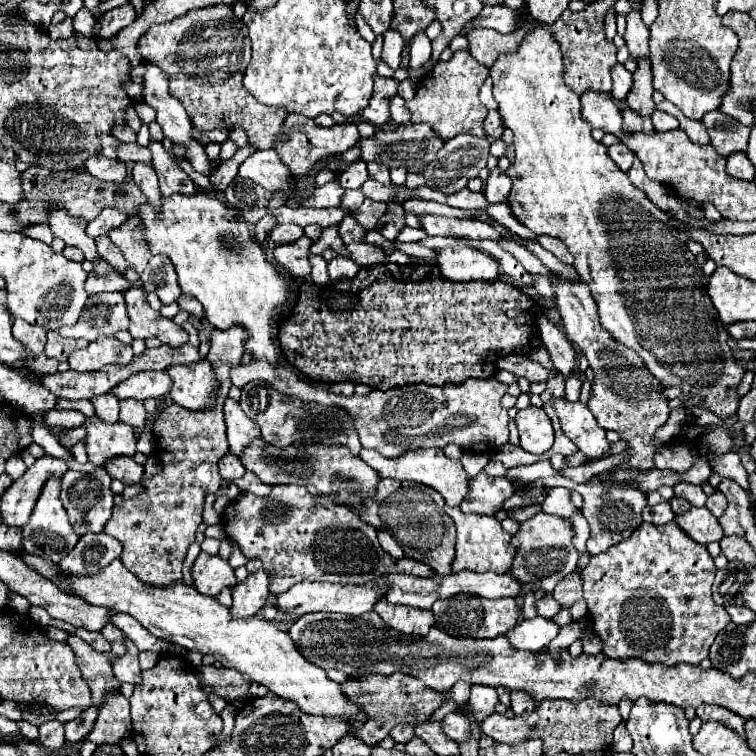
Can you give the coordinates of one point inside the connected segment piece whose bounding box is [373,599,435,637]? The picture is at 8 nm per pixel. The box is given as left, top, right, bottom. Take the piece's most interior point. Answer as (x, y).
(408, 621)

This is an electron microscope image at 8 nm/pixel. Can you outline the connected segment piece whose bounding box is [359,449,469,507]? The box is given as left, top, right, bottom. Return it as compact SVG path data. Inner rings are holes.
M363 449L359 457L383 477L391 477L397 481L413 481L415 479L417 483L433 487L435 491L439 491L443 495L443 499L449 507L459 507L469 491L469 477L467 477L461 461L449 459L441 449L415 449L415 451L403 453L403 457L399 457L399 459L387 459L387 457L379 455L377 451Z

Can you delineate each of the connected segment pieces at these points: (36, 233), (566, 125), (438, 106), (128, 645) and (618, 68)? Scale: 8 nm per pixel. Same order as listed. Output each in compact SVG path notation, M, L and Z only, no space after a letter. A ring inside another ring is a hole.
M35 225L35 227L25 227L21 233L23 233L23 235L31 235L31 237L35 237L35 239L39 239L39 241L47 243L47 245L51 245L51 242L54 239L51 229L49 229L49 225Z
M521 7L521 9L517 9L517 11L519 11L519 29L529 27L529 31L525 33L525 37L523 37L523 41L519 43L517 51L513 51L513 53L501 53L499 59L497 59L497 63L493 63L493 67L491 67L493 97L495 97L495 101L499 103L499 115L503 117L505 127L509 127L509 129L513 131L513 137L515 137L515 143L513 143L513 147L515 147L515 161L513 161L513 165L507 169L507 175L509 175L511 181L513 181L511 195L509 195L509 201L507 201L507 203L509 203L513 215L515 215L525 227L529 227L535 235L543 235L543 233L545 233L545 235L551 235L551 237L557 237L557 239L565 241L565 245L569 247L571 255L575 257L575 269L577 269L579 277L581 277L583 281L587 281L587 285L591 287L591 295L593 295L593 299L595 299L595 303L597 303L597 307L599 307L599 321L601 321L603 329L609 331L611 337L613 337L617 343L621 343L621 345L633 349L633 351L643 359L643 363L645 363L645 367L651 371L651 375L655 375L655 379L657 379L663 387L679 387L679 389L681 389L681 397L687 397L687 395L699 397L699 399L701 399L699 407L709 409L709 411L715 413L719 419L729 419L729 417L733 417L733 415L737 413L739 399L741 399L739 393L737 393L737 387L739 387L743 375L745 375L745 367L733 357L733 351L731 351L731 347L729 347L729 333L727 333L723 321L719 319L717 309L715 309L711 297L707 295L707 277L705 277L703 271L701 271L701 263L703 263L705 259L703 259L703 257L695 257L695 255L687 249L687 245L685 245L683 237L679 235L679 231L673 229L673 221L669 219L669 215L663 213L663 211L661 211L661 209L659 209L659 207L657 207L641 189L637 189L637 187L631 183L631 179L627 177L627 173L623 173L623 171L611 161L611 157L609 157L609 153L607 153L607 147L601 145L599 141L595 141L595 139L591 137L591 129L593 129L591 123L583 121L581 115L579 115L579 95L573 93L573 91L565 85L565 81L563 81L563 57L561 57L561 47L559 47L559 43L555 41L553 31L549 31L543 23L539 23L537 19L533 19L527 7Z
M455 51L449 61L439 61L433 71L419 81L415 99L407 101L411 111L411 123L427 123L437 133L437 137L447 143L451 137L459 133L471 133L477 137L485 137L483 119L487 115L487 107L479 101L477 93L483 81L489 77L489 69L477 63L469 51Z
M123 639L123 645L125 645L125 655L123 657L117 657L113 661L113 673L119 681L129 681L129 683L139 683L139 675L141 675L141 667L139 667L139 661L137 661L137 647L131 639Z
M617 63L617 65L613 67L613 71L611 71L611 77L613 77L611 95L613 95L615 99L623 101L623 99L629 95L631 87L633 87L633 73L629 73L623 65Z

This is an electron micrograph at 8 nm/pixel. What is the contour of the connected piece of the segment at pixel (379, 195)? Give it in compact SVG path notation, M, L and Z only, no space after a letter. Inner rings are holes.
M367 179L361 189L363 189L365 197L375 199L375 201L391 201L395 197L395 189L391 185L385 187L385 185L381 185L381 183L373 181L373 179Z

